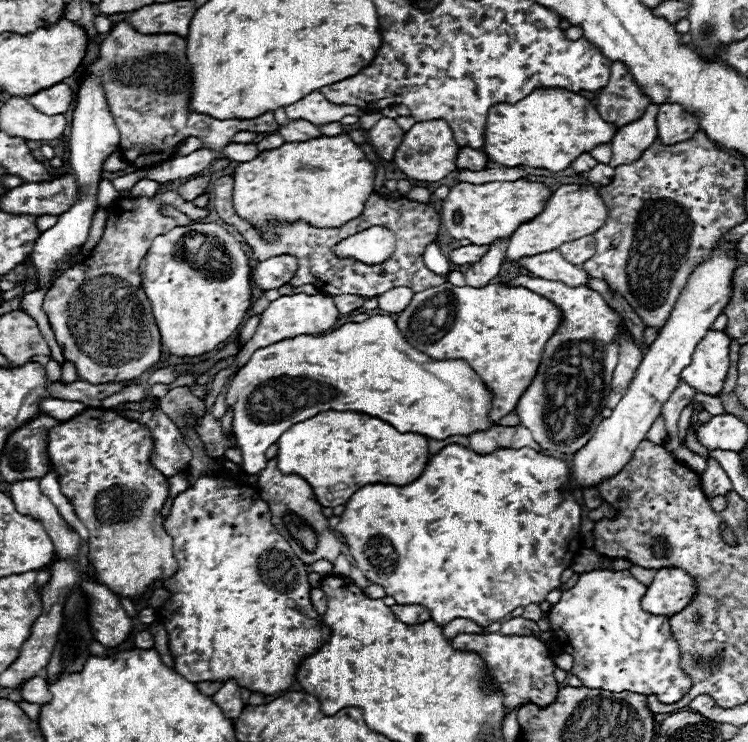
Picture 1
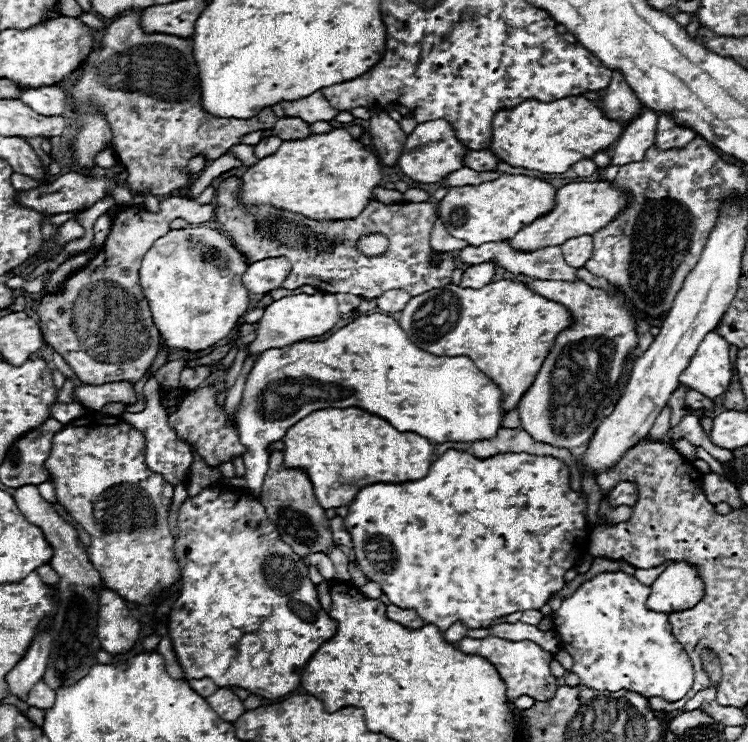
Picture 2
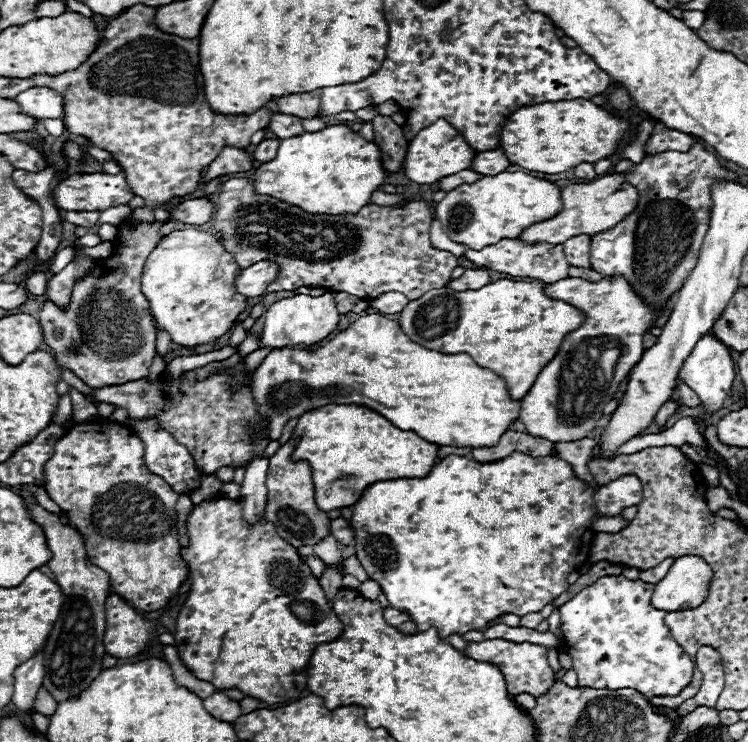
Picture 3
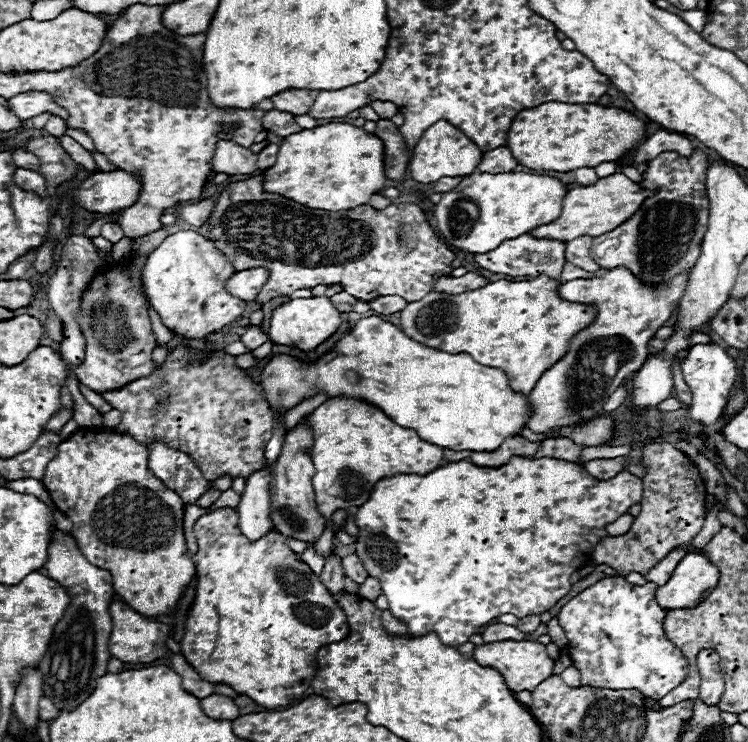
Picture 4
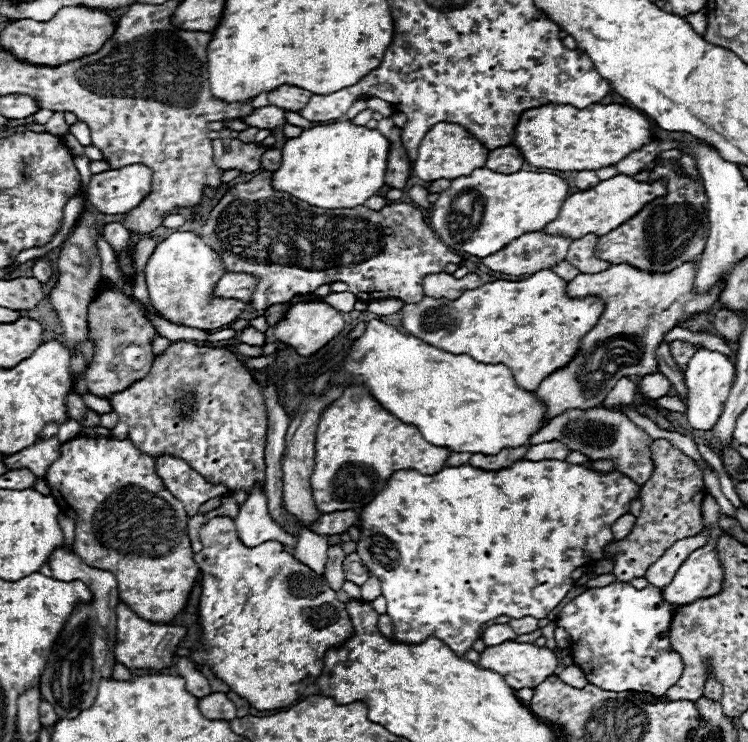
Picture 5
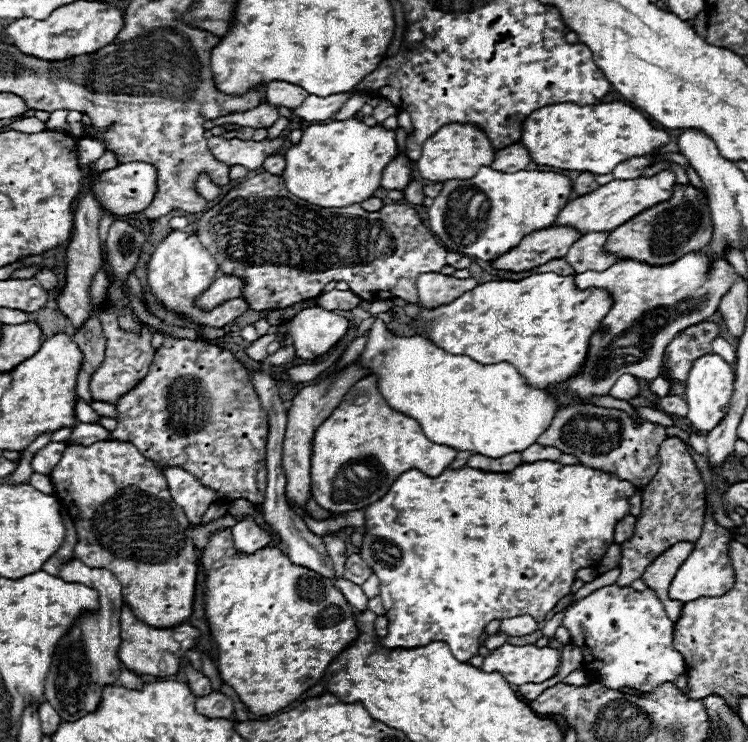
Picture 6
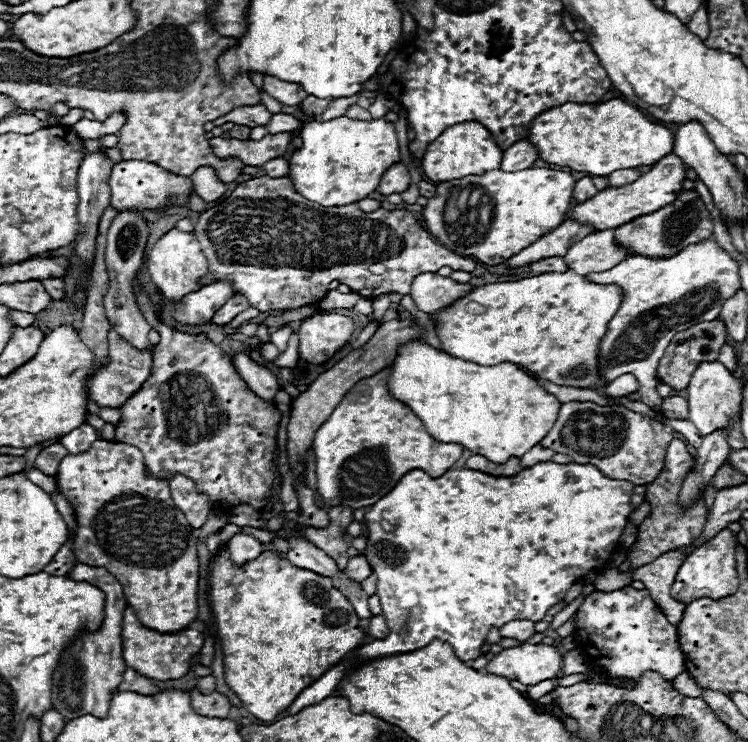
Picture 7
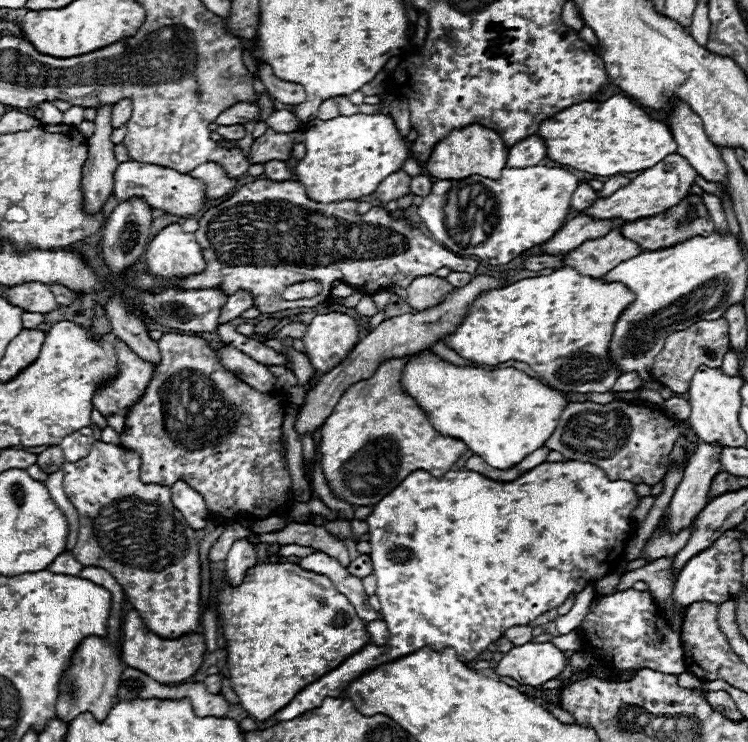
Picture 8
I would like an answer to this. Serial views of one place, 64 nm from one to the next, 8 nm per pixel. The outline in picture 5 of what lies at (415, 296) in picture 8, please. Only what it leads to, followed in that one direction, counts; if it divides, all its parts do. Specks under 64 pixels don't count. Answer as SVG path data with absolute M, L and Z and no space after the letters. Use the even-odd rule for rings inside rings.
M430 274L424 280L424 294L432 298L458 298L466 290L482 286L480 276L466 274L464 278L454 278L452 274Z

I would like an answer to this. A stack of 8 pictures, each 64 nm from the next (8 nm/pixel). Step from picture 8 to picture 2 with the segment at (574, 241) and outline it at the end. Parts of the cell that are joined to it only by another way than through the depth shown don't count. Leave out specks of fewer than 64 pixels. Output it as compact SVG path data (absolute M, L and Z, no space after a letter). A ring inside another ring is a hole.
M504 240L504 242L488 242L486 246L466 246L464 250L460 250L456 254L456 258L460 262L466 262L466 264L482 264L482 262L488 262L488 260L496 260L498 266L502 266L502 268L514 272L514 274L526 274L526 276L532 276L532 278L538 278L538 280L566 278L566 282L574 282L574 278L578 278L576 268L566 264L562 250L558 246L542 248L542 250L536 250L536 252L514 252L510 248L508 240Z

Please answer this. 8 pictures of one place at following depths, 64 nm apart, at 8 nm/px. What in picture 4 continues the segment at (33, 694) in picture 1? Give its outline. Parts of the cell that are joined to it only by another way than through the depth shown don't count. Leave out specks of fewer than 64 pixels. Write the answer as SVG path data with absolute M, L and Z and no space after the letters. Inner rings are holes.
M42 696L40 702L38 702L38 712L40 712L40 718L42 720L54 720L58 716L58 708L54 706L54 702L50 702L50 698Z

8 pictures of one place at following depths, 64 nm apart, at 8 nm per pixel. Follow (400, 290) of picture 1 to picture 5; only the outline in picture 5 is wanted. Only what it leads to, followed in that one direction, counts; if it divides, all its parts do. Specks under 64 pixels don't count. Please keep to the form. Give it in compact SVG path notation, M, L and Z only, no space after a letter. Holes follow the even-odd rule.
M382 298L382 300L368 302L368 310L374 312L374 314L382 314L382 316L394 314L394 312L398 312L402 308L404 308L404 302L398 300L398 298Z

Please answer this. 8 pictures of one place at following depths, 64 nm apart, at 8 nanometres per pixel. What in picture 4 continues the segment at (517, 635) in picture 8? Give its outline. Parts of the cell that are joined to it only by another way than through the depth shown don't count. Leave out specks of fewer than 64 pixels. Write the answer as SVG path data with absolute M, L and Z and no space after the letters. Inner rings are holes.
M532 614L532 616L526 616L526 618L520 618L520 622L518 622L518 630L522 630L522 632L534 632L536 628L538 628L538 624L540 624L540 616L536 616L536 614Z

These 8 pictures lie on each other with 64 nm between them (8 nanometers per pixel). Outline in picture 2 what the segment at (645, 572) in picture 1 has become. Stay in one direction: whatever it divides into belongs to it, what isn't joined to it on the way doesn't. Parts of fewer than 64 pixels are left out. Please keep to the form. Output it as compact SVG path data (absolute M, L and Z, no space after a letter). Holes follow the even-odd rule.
M662 564L662 566L656 566L656 568L650 568L650 570L642 570L642 568L638 568L636 572L634 572L634 576L636 576L636 580L640 580L642 584L646 584L646 586L650 586L658 576L660 576L660 572L666 568L668 564Z

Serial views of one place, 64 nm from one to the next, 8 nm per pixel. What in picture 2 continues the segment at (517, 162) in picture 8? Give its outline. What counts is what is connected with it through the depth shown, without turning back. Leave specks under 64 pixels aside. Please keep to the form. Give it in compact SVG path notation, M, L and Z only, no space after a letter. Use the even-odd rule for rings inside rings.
M466 150L464 166L484 172L484 170L496 170L496 164L500 160L490 152L490 150Z

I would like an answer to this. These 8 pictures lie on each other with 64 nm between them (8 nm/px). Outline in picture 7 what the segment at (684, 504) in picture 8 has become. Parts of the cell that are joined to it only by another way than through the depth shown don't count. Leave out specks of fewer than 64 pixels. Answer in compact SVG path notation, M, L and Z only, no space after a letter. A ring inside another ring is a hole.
M716 430L714 434L704 436L702 446L698 448L698 460L694 464L694 472L688 474L682 492L680 492L680 502L690 504L700 490L712 480L712 476L718 472L718 468L726 462L730 456L730 444L728 444L728 432L726 430Z

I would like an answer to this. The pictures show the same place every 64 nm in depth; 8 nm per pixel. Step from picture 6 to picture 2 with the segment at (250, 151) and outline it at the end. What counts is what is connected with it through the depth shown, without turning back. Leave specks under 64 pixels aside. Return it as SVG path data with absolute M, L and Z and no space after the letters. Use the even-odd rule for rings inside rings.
M222 154L220 158L216 158L216 160L212 160L202 172L200 172L200 176L186 188L186 196L188 198L198 198L220 174L224 174L224 172L228 172L228 170L232 170L232 168L240 168L242 166L242 162L238 160L238 158L234 158L232 154Z

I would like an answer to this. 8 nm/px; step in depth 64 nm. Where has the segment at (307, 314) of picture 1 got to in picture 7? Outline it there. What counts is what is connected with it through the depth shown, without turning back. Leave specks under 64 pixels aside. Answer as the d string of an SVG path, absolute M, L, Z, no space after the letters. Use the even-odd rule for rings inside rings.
M316 312L302 320L298 328L298 354L310 364L322 364L344 346L354 332L354 322L342 314Z

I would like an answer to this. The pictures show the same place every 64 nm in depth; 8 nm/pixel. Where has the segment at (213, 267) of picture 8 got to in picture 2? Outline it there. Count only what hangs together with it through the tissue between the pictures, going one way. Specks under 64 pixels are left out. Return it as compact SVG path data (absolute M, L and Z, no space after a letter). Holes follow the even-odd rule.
M226 178L216 188L214 210L216 220L222 224L224 232L234 240L236 248L246 256L248 262L286 256L292 262L292 270L284 280L282 288L294 290L304 284L318 288L328 294L356 294L362 298L376 298L386 290L406 290L410 296L418 296L432 288L442 288L450 284L450 274L454 270L454 258L442 254L440 266L430 266L430 234L436 222L436 206L430 202L398 202L382 204L370 200L358 218L338 220L338 222L318 222L302 214L288 214L272 206L240 206L238 204L238 178ZM382 232L390 238L390 248L386 254L376 258L366 258L354 250L356 240L362 234Z

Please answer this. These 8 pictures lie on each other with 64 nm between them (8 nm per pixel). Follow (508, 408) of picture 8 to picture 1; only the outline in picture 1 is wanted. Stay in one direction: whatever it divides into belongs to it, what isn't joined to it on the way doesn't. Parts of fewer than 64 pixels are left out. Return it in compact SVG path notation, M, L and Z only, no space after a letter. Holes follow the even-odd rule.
M378 314L364 322L344 324L324 336L284 338L282 342L258 348L250 356L250 362L246 362L232 378L226 392L226 406L234 412L232 428L236 444L242 450L246 474L258 474L266 466L264 452L292 424L304 422L314 414L328 410L376 416L400 432L416 432L434 440L444 440L454 434L468 436L476 430L492 428L486 418L492 406L492 392L484 386L478 374L464 360L432 360L430 356L418 352L406 342L404 334L390 316Z

